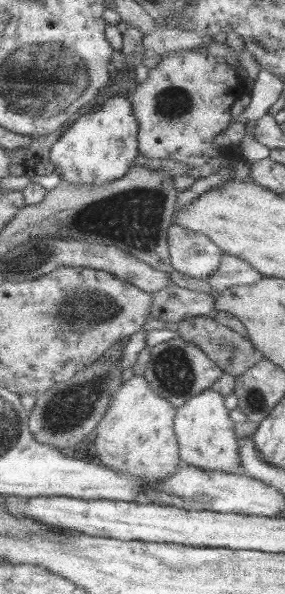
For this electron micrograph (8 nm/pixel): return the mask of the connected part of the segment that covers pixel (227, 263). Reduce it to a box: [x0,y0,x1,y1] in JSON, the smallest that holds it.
[209,253,263,293]

